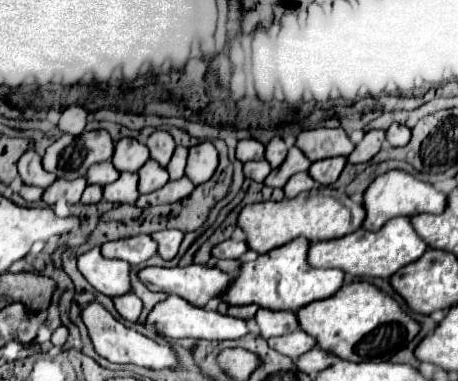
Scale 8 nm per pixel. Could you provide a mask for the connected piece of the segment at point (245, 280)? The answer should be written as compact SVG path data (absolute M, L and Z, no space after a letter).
M295 239L283 247L271 249L265 255L259 255L251 263L243 263L241 273L235 281L231 281L229 291L221 297L229 305L251 305L257 303L259 307L267 309L289 309L299 311L301 307L327 299L335 295L345 285L345 273L339 269L315 269L307 263L307 249L311 247L309 239Z

